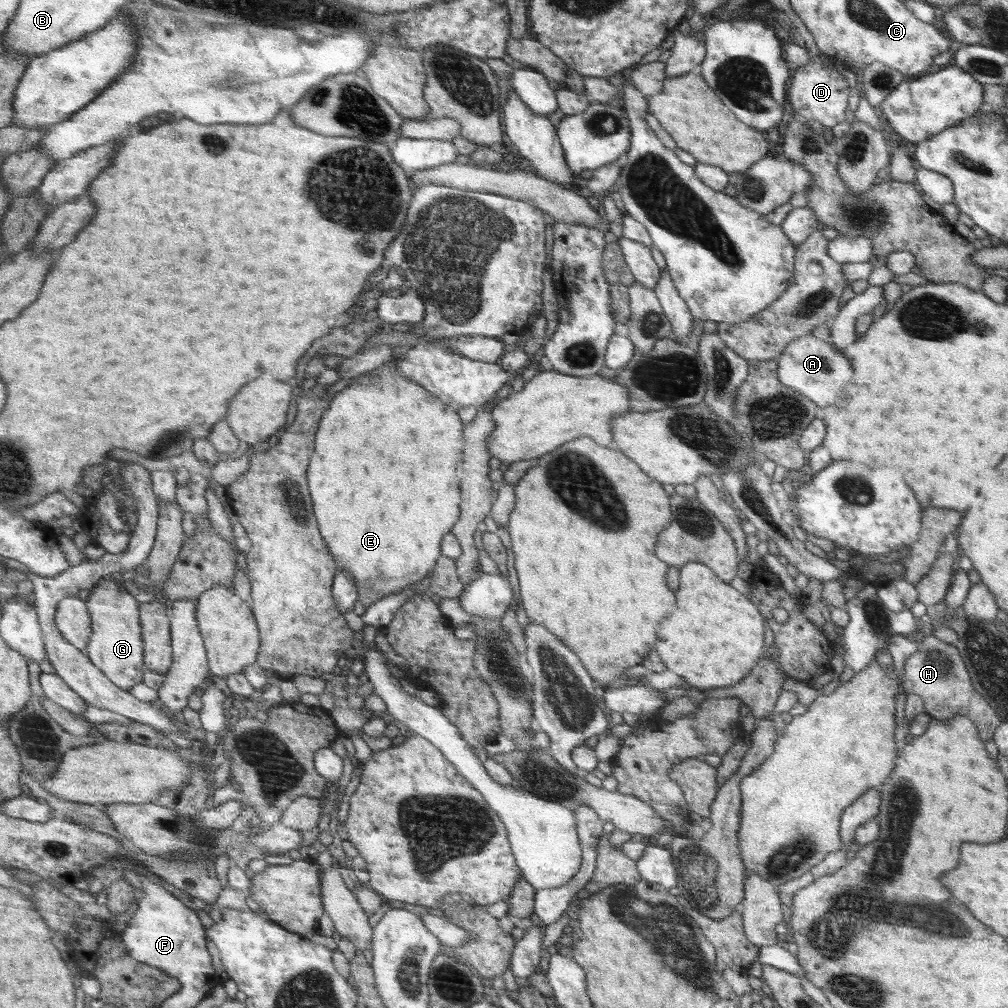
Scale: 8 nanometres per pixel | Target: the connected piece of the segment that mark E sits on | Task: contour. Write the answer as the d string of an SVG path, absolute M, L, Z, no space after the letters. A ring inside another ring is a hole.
M396 358L384 362L382 366L355 378L350 386L336 394L331 406L323 415L316 432L316 449L310 459L310 469L307 472L307 485L310 487L311 500L315 518L318 520L319 532L326 540L328 552L332 554L338 568L345 569L352 574L354 584L358 588L358 598L361 606L366 610L374 602L382 600L387 595L402 592L420 580L434 568L436 560L440 558L440 542L447 537L450 528L458 521L460 514L460 478L462 478L462 432L464 424L458 411L440 402L428 390L417 386L414 380L400 376L396 370Z

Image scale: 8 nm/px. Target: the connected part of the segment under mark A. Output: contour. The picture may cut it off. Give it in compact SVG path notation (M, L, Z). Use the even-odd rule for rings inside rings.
M808 333L790 342L777 359L778 377L785 386L800 392L805 398L816 404L819 409L834 404L840 398L840 392L846 388L850 380L854 380L852 364L846 353L834 347L822 337L817 338Z

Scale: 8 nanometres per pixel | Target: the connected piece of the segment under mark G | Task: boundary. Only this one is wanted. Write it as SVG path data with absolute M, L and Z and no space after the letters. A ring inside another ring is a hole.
M118 577L108 580L102 578L91 590L87 601L94 627L92 640L86 649L89 657L120 688L132 690L134 686L144 682L144 673L148 670L145 662L142 603L126 590Z

